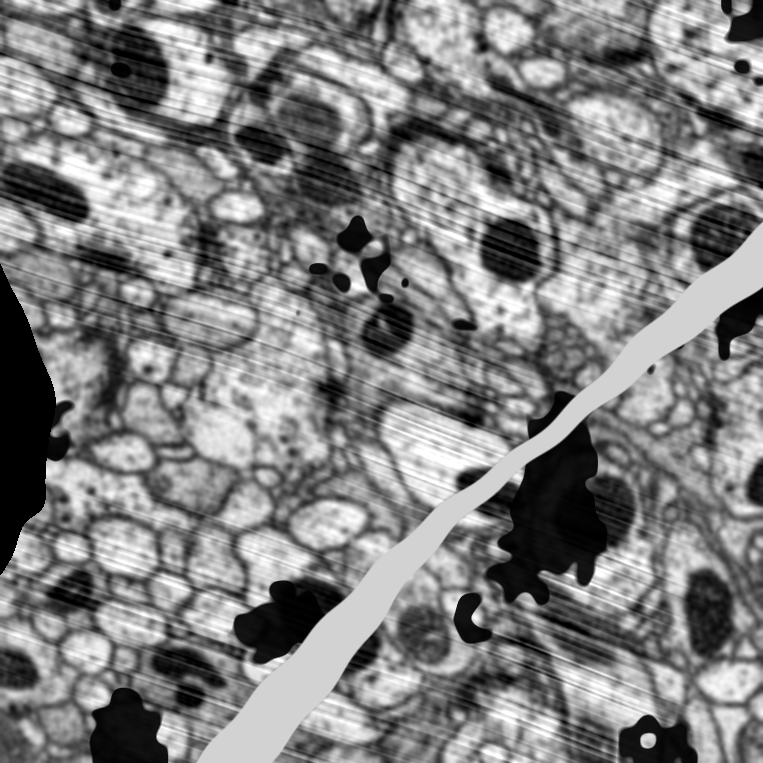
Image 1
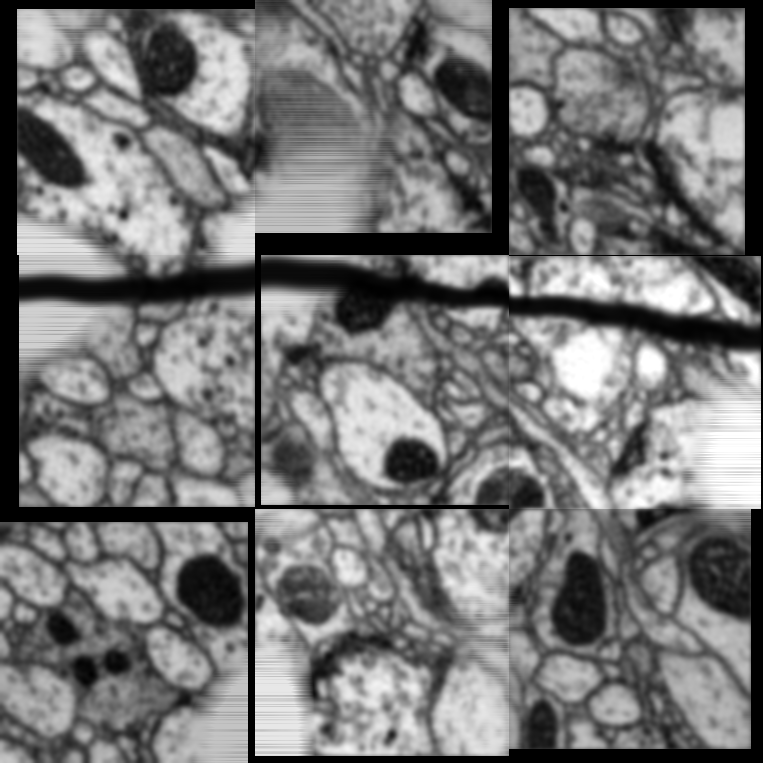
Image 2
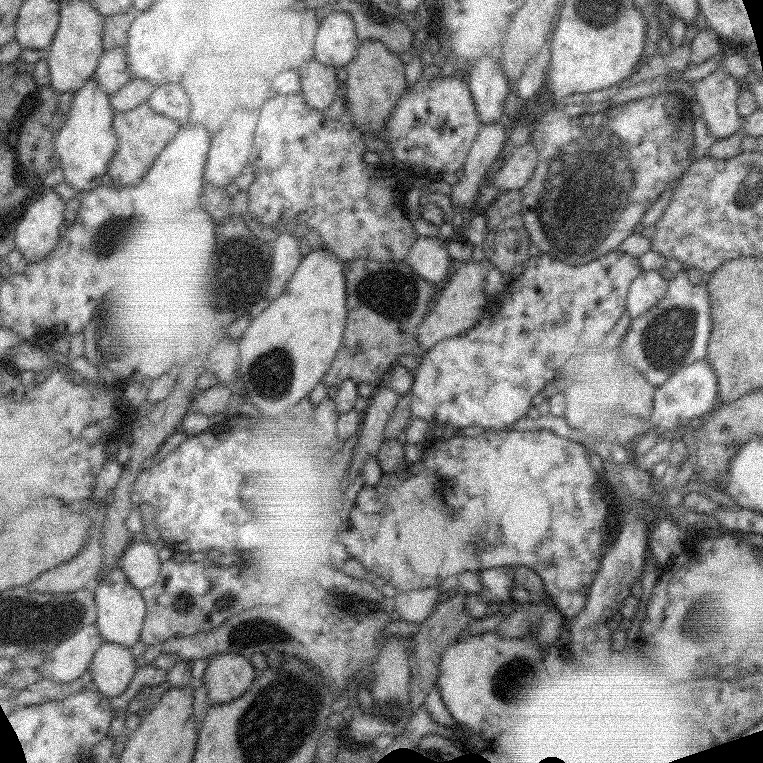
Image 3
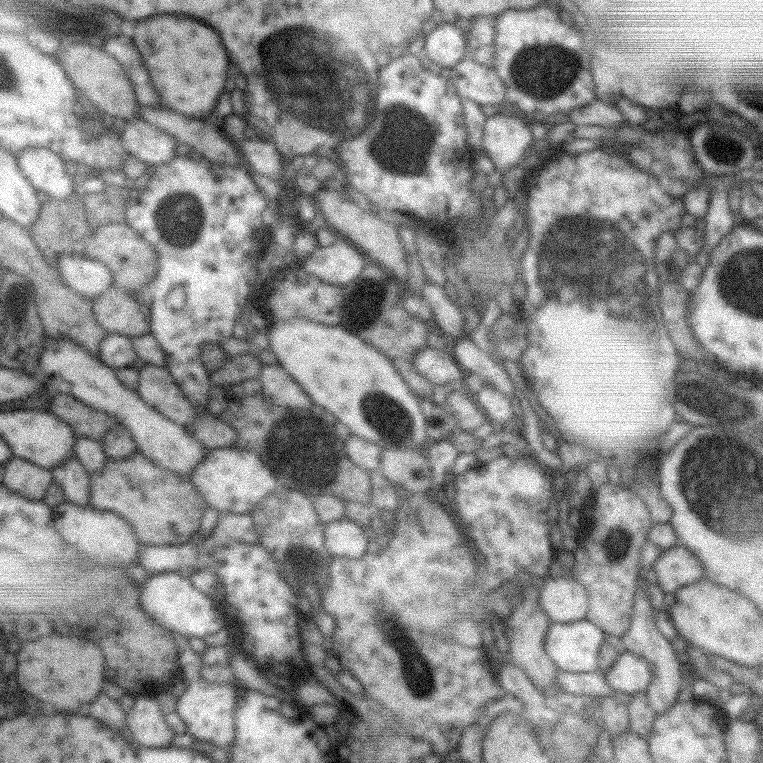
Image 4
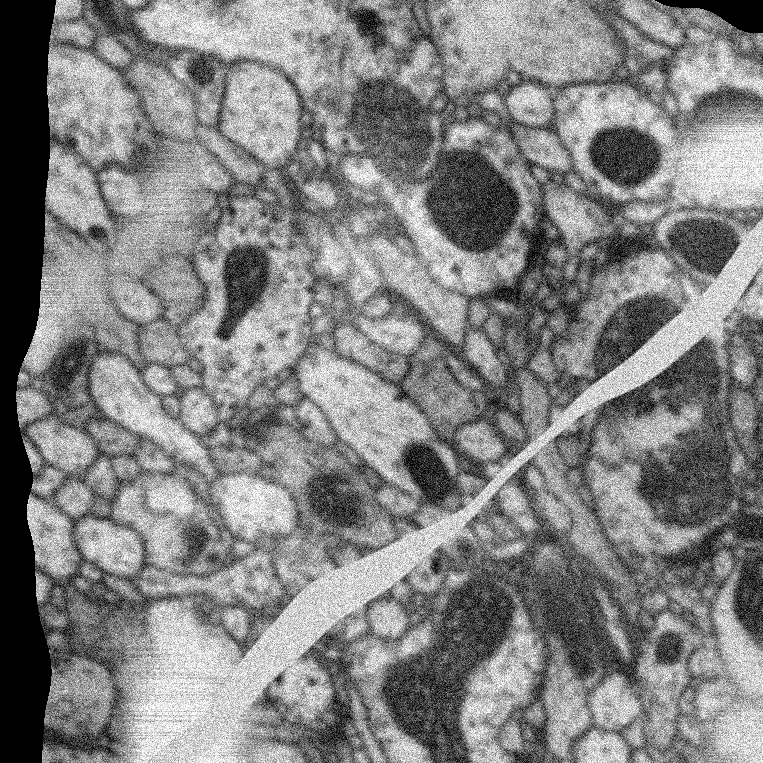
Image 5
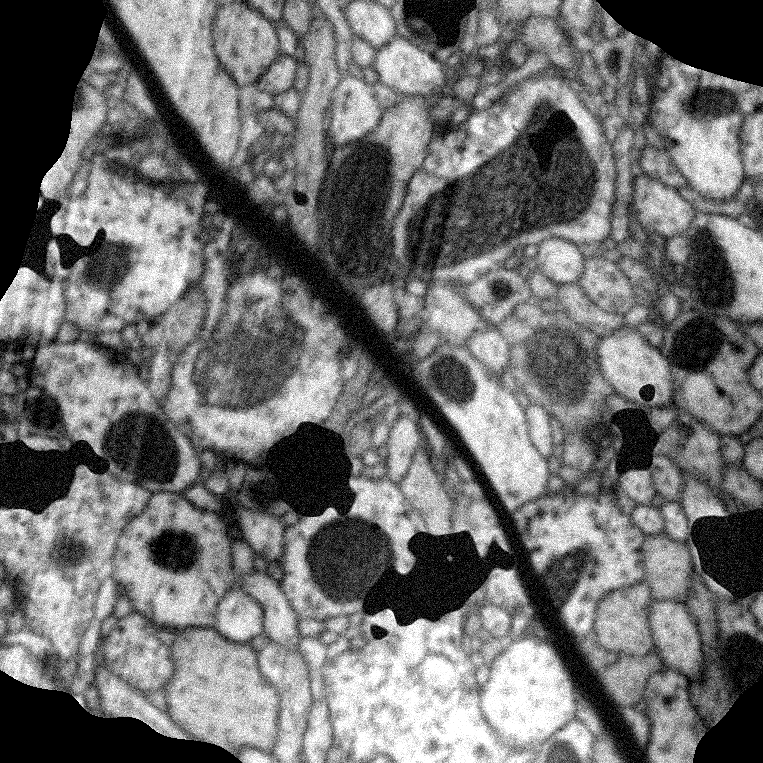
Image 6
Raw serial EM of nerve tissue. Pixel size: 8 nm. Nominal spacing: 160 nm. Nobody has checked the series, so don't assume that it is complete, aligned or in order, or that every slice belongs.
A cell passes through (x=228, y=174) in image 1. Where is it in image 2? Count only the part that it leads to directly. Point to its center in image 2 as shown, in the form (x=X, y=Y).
(x=227, y=170)

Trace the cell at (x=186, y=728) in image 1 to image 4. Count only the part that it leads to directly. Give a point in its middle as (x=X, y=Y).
(x=68, y=672)

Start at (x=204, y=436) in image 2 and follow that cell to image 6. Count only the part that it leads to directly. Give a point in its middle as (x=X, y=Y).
(x=634, y=477)

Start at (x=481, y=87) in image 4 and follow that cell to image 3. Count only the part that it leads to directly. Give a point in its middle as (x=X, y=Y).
(x=636, y=395)

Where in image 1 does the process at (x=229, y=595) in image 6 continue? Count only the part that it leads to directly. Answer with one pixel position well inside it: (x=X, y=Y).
(x=401, y=62)

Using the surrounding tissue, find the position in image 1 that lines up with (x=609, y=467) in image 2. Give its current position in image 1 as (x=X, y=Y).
(x=688, y=455)

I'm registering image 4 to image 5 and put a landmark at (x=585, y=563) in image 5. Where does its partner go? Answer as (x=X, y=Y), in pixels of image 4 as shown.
(x=524, y=458)

